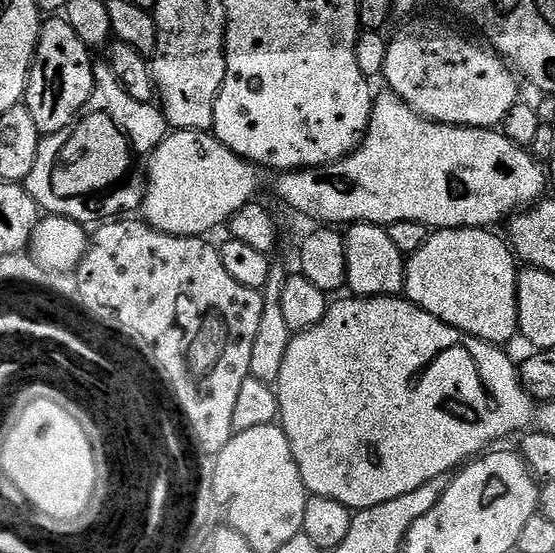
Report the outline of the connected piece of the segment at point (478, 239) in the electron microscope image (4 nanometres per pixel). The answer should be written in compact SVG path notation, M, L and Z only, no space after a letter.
M439 228L430 231L427 242L419 246L419 250L408 253L405 262L405 290L404 299L410 300L415 306L419 306L427 314L439 318L447 326L457 328L460 332L466 332L467 335L473 336L476 340L485 340L489 344L498 346L508 345L508 340L512 336L518 335L517 331L517 274L519 271L519 260L515 255L512 247L504 239L501 240L496 236L496 231L488 228Z

